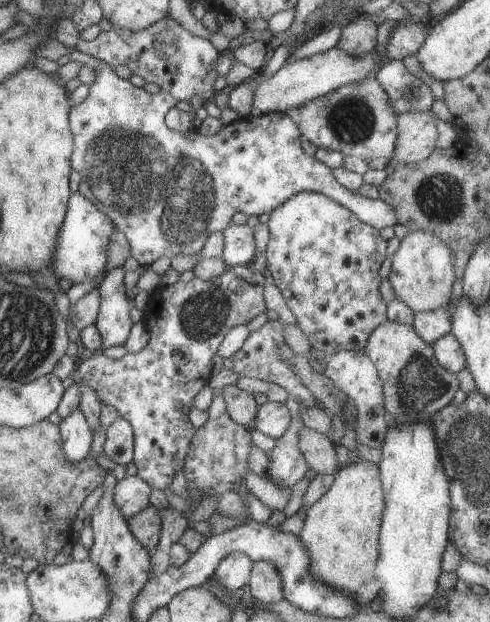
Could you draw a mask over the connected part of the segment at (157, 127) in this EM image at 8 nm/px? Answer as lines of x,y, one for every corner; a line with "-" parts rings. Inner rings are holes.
100,61
100,68
93,69
96,71
96,80
88,87
89,94
86,99
80,104
72,104
69,110
69,126
73,138
73,149
70,153
70,166
80,174
81,181
79,182
78,192
87,198
100,212
104,213
112,223
112,226
117,231
120,231
128,241
131,257
136,260
139,266
150,266
157,258
166,256
166,258
174,255
196,255
201,251
205,243
205,236
216,231
223,231
229,225
229,220
234,212
242,212
246,216
254,214
268,214
277,206
280,206
287,198
301,192
315,192
323,194
333,200
335,203
341,204
345,209
353,212
363,223
369,224
372,228
380,230
385,226
393,226
397,223
394,209
387,205
382,199
376,195
363,195
353,193
347,188
344,188
333,177
333,171
325,164
317,161
312,155
307,155
300,147
300,131
298,127
288,118
288,115
283,112
269,112
258,116
246,115
235,121
222,125
222,128
211,135
203,135
197,129
186,132
174,132
164,124
166,112
171,106
175,105
175,98
167,92
160,91
156,94
148,94
143,88
135,87
129,80
118,78
116,73
106,63

